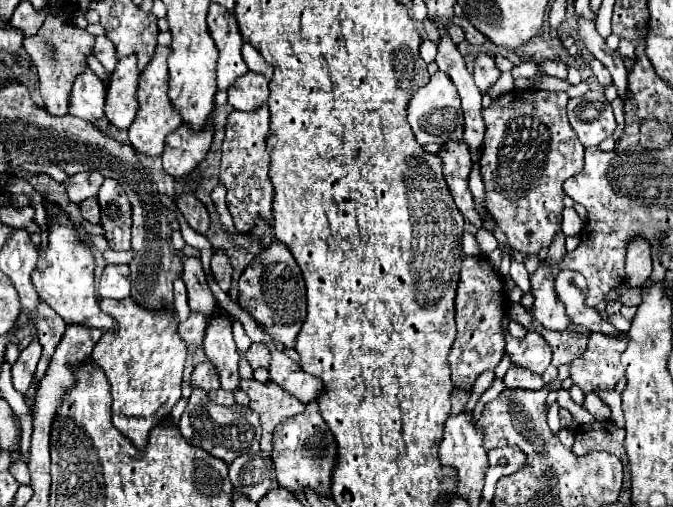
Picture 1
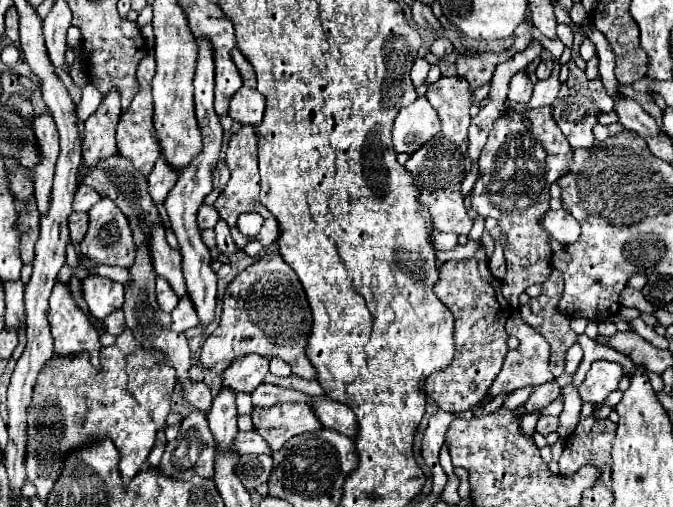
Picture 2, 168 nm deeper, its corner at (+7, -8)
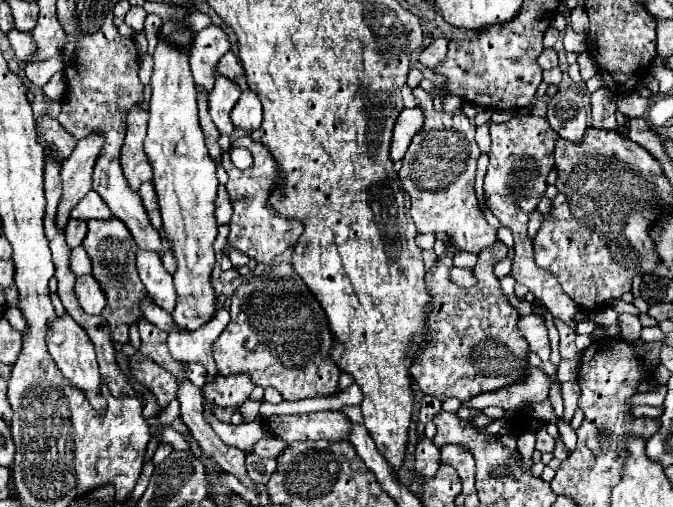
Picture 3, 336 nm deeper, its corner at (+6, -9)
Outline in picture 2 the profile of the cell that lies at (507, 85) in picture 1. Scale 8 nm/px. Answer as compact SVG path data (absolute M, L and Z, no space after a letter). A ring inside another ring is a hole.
M442 76L434 84L428 86L426 98L434 106L440 118L440 134L426 142L420 150L412 152L406 170L414 178L414 186L420 190L420 204L428 206L432 216L432 228L438 232L454 232L454 234L468 234L474 220L466 214L464 196L460 184L464 176L470 172L470 158L468 158L468 126L470 126L470 86L464 78L446 78Z

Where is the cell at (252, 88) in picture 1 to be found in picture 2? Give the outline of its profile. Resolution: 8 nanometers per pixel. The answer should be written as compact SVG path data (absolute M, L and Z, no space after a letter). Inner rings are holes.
M242 86L230 100L230 112L228 116L246 126L258 126L262 122L262 114L264 114L264 104L266 104L266 98L254 90L254 88L246 88Z

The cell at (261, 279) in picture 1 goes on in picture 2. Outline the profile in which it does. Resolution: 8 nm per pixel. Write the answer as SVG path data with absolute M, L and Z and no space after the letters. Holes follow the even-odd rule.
M266 254L228 284L220 326L210 338L206 338L200 362L210 372L224 372L236 358L260 354L268 360L280 358L288 362L292 376L314 380L316 368L308 364L306 356L310 328L312 312L298 276L286 262L282 262L280 254Z

